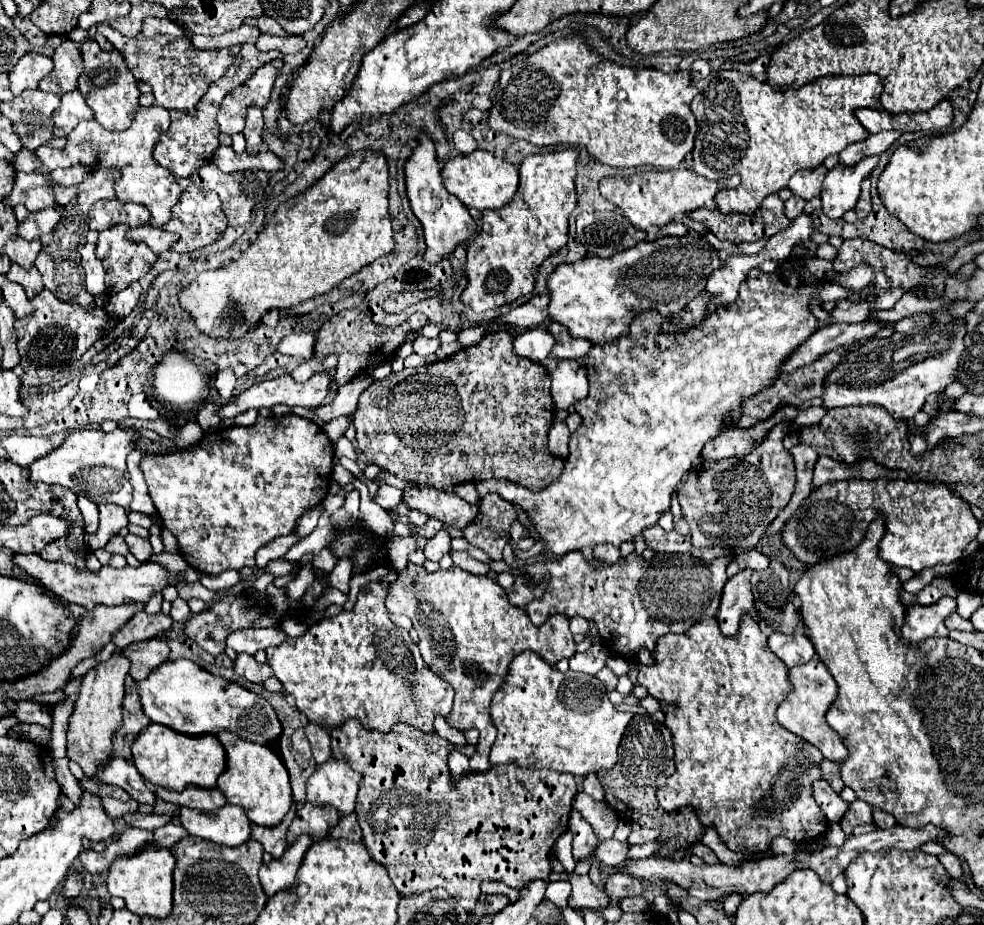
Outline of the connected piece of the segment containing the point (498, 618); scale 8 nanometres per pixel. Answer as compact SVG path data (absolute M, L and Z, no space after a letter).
M408 564L398 574L398 580L390 584L386 608L392 614L406 614L414 622L414 630L420 636L418 646L424 662L432 670L440 672L440 676L456 690L454 708L446 716L446 722L452 728L464 728L464 730L476 728L480 732L478 744L484 744L484 746L492 746L496 738L496 726L488 716L488 708L490 708L492 696L500 690L500 676L508 676L508 664L524 650L538 652L550 664L556 664L562 658L572 658L576 654L576 642L570 632L568 616L550 616L544 624L536 626L532 624L532 620L528 620L526 610L508 602L506 590L496 580L488 576L474 576L470 572L464 572L458 566L452 566L448 570L426 572L424 566Z

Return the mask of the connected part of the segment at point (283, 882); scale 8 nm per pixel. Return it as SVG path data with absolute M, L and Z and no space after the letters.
M300 836L300 840L296 840L296 844L288 846L288 850L284 852L282 858L274 858L272 862L268 862L260 868L260 882L268 896L274 896L276 892L288 890L294 886L302 856L310 848L310 844L312 844L312 840L308 840L308 836Z

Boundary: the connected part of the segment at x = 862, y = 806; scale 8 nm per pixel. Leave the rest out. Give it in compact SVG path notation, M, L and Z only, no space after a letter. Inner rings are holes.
M854 800L848 806L848 812L844 814L844 820L840 820L840 826L844 832L852 832L854 824L874 824L870 804L866 804L862 800Z

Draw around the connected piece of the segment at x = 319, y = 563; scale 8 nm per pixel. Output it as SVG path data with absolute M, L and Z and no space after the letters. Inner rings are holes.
M320 554L312 560L312 568L320 568L320 572L330 572L336 566L336 560L332 554Z

